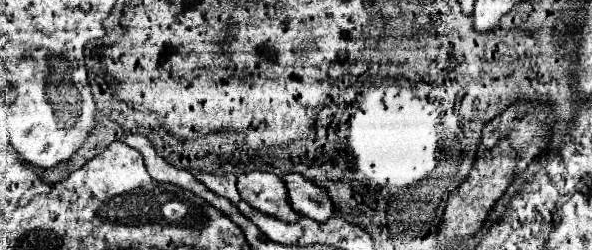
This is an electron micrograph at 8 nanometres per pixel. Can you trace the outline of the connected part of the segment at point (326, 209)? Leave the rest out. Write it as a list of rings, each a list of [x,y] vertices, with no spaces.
[[[289,173],[285,175],[285,187],[297,213],[315,221],[327,221],[333,215],[335,205],[331,203],[331,197],[327,195],[327,191],[323,191],[323,187],[311,183],[311,179],[305,179],[299,173]]]

